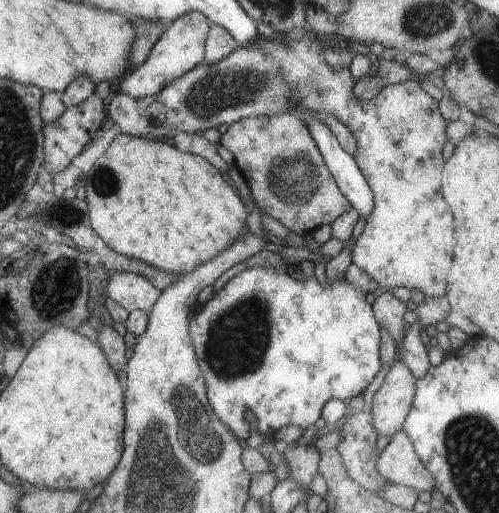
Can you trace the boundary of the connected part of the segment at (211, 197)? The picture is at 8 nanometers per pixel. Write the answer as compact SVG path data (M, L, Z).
M123 132L117 134L106 147L105 152L97 158L93 167L84 175L82 184L86 188L85 201L88 204L91 226L103 239L103 242L120 255L139 259L168 273L177 273L180 275L190 273L199 265L215 258L220 252L223 252L228 246L231 246L231 243L237 237L249 230L246 222L250 210L241 201L238 192L223 179L223 174L221 174L218 168L215 168L205 158L201 158L201 156L189 152L186 153L185 151L179 150L176 145L173 146L166 142L157 142L148 137L134 137Z

